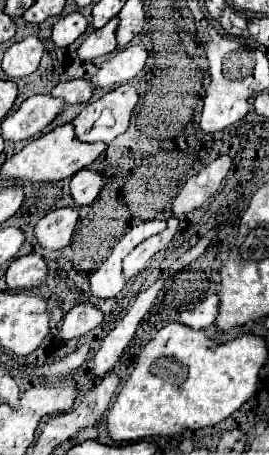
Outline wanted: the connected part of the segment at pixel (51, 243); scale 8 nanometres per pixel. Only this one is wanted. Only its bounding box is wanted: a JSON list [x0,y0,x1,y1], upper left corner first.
[35,208,79,250]

